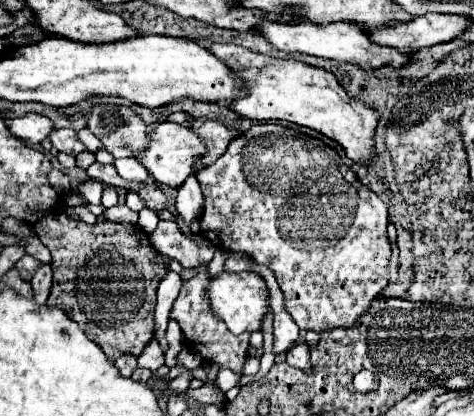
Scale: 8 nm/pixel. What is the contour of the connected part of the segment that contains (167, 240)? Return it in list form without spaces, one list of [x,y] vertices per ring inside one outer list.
[[[160,221],[156,231],[150,233],[150,243],[158,253],[176,259],[184,267],[198,267],[202,263],[210,263],[214,255],[208,249],[198,249],[198,243],[184,235],[178,223],[172,221]]]

